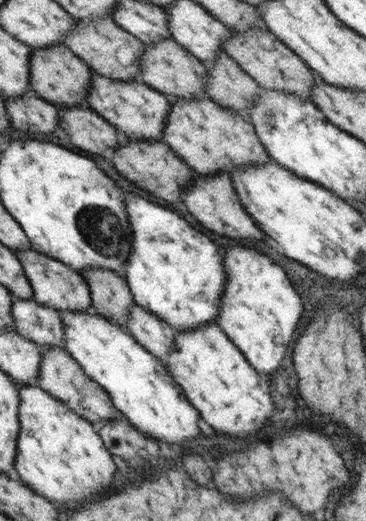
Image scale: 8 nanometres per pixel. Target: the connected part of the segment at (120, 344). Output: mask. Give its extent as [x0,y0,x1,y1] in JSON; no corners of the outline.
[62,310,203,445]

